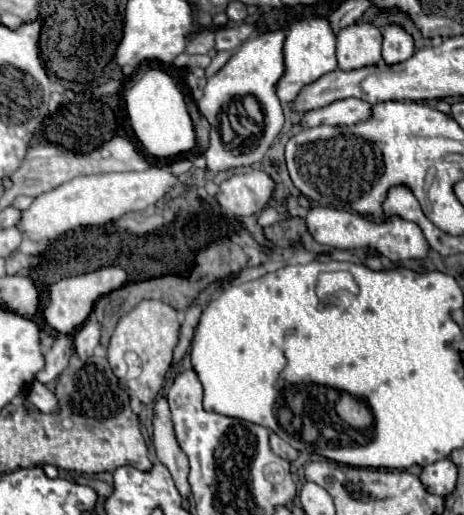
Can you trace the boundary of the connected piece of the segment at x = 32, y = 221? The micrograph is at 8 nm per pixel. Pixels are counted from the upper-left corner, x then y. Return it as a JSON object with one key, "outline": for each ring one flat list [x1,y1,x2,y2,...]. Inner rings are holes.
{"outline":[[151,168,145,172,113,172,113,174,91,174,77,176,67,184,57,186,35,198,29,210,23,212,19,230,25,232,33,242,41,238,55,238,79,226,101,226,111,220,119,220,125,212,145,210,163,198,179,180,167,168]]}

